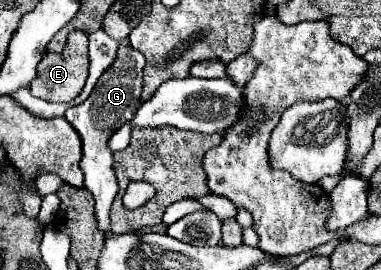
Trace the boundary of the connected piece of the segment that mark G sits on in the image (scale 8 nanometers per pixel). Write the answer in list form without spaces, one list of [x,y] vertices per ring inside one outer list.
[[[122,41],[118,47],[116,61],[110,65],[110,69],[106,69],[106,73],[102,73],[98,85],[94,87],[94,93],[90,93],[90,97],[84,103],[66,109],[66,119],[82,137],[84,153],[82,153],[80,169],[84,171],[84,179],[86,179],[84,187],[90,189],[90,193],[96,199],[98,225],[106,235],[110,235],[110,219],[108,219],[110,205],[118,191],[116,175],[112,171],[112,151],[108,149],[106,141],[118,127],[130,121],[134,111],[138,109],[140,91],[142,91],[142,69],[144,69],[144,55],[136,51],[128,41]]]

